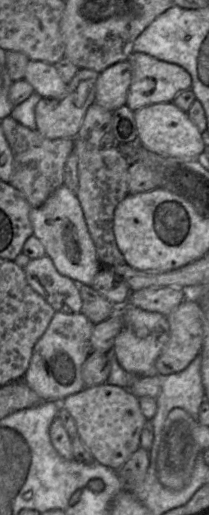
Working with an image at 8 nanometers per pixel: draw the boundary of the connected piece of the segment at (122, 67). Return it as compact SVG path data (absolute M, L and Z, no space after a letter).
M128 60L117 62L99 74L95 103L113 112L126 105L132 82L132 66Z

